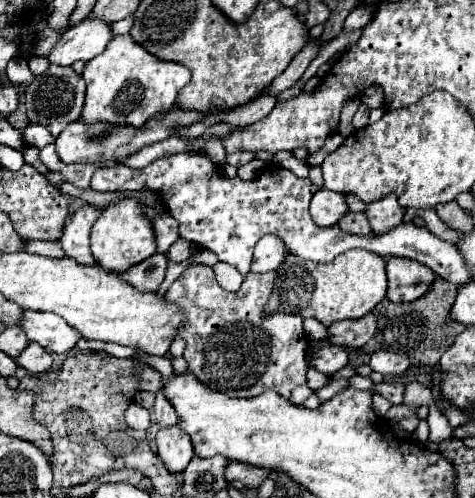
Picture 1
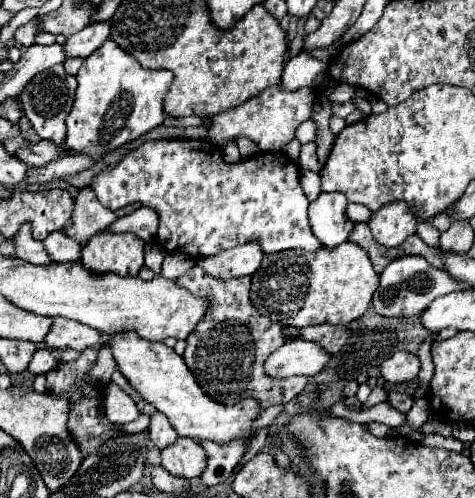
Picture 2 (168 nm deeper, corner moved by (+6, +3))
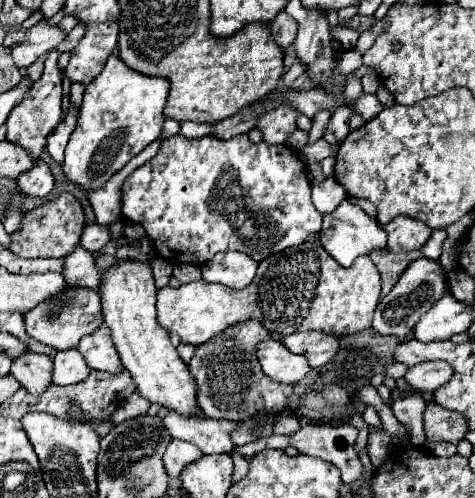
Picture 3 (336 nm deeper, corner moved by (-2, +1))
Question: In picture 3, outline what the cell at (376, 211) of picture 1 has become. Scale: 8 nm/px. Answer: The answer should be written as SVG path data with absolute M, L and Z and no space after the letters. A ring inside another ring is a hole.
M406 214L396 216L392 222L384 226L384 230L388 234L388 250L392 252L408 252L408 250L422 248L432 232L428 226L416 222Z

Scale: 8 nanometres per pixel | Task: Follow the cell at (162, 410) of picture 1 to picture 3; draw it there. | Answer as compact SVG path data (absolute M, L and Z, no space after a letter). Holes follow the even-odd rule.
M172 440L166 448L166 454L164 454L164 468L170 476L178 478L180 472L182 472L182 466L186 466L188 462L194 462L194 458L200 458L202 452L200 448L196 448L194 444L190 442L184 442L184 440Z

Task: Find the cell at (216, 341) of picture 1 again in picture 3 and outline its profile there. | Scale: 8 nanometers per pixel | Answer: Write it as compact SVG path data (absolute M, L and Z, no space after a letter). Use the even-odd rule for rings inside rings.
M246 320L226 328L206 344L196 346L196 352L188 366L198 386L198 406L204 416L246 420L256 412L272 414L280 412L286 406L286 400L294 394L294 386L268 380L256 356L260 342L266 342L270 338L272 336L264 324L258 320Z

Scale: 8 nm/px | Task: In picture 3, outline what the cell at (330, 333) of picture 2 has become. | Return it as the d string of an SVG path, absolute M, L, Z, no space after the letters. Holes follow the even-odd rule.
M316 330L284 336L282 342L284 342L284 346L288 346L288 350L308 356L308 362L312 368L328 364L340 348L338 336L326 334L326 332L316 332Z

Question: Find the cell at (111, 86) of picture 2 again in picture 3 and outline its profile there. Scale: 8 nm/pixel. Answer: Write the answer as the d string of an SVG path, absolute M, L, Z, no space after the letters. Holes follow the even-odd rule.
M112 54L102 72L84 90L78 126L66 146L66 178L84 190L104 186L112 174L116 174L130 158L134 158L162 134L168 92L168 78L144 76L124 66L124 62Z

